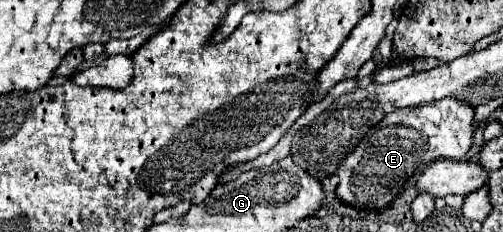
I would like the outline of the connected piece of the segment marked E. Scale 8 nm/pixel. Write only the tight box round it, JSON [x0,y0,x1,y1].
[337,97,475,209]

